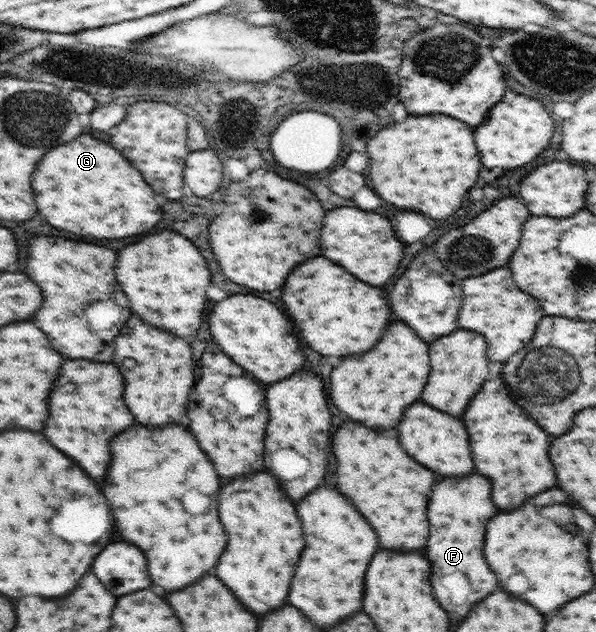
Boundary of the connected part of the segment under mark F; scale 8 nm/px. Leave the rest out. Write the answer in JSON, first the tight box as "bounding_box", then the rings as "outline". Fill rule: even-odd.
{"bounding_box":[426,474,498,616],"outline":[[[472,474],[466,478],[444,478],[436,484],[430,502],[428,502],[428,520],[430,520],[430,538],[426,542],[426,558],[432,564],[432,586],[438,602],[446,612],[456,612],[460,616],[466,616],[474,604],[478,604],[482,598],[492,594],[498,586],[496,574],[488,568],[484,560],[484,536],[486,536],[486,524],[496,514],[496,506],[492,502],[492,482],[482,474]]]}

